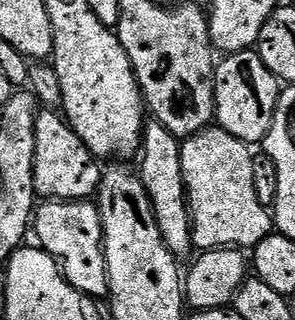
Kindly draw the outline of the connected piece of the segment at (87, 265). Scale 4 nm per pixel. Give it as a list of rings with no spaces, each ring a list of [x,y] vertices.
[[[44,200],[33,214],[33,233],[39,236],[38,244],[56,261],[67,282],[84,298],[108,296],[107,264],[103,254],[103,228],[99,209],[90,200]]]

